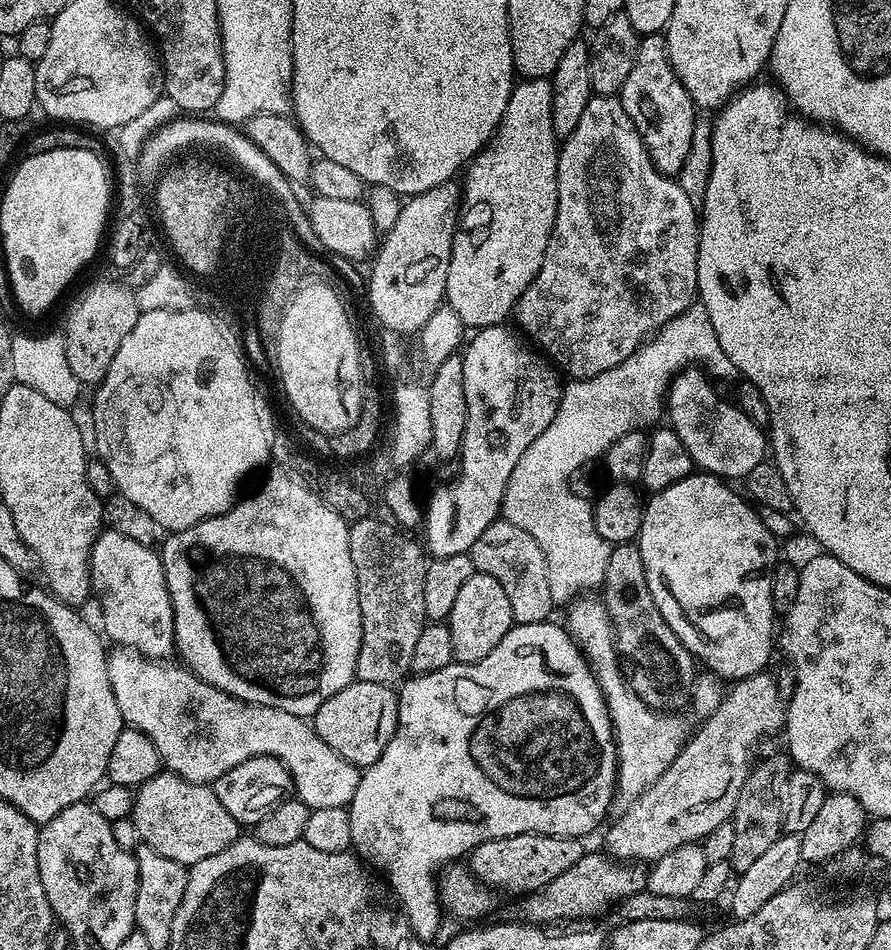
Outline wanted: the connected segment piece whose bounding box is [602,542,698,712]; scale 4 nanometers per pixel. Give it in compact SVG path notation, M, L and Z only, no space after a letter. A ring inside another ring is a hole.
M639 543L613 547L610 562L606 562L602 599L608 613L618 621L615 625L616 650L622 657L622 671L634 694L657 712L676 712L683 704L685 707L692 698L698 664L684 643L676 637L674 630L666 626L666 618L662 618L652 600ZM615 600L640 600L640 612L631 612L624 604L612 604Z

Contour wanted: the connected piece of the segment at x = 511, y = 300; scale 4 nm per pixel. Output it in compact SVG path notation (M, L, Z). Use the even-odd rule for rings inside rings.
M545 78L543 80L521 79L515 85L510 94L510 102L506 102L506 110L502 114L500 124L496 127L496 132L492 139L485 144L484 149L467 165L463 173L464 184L462 183L463 208L459 213L456 222L456 232L452 235L452 249L450 250L450 270L446 270L446 290L444 298L447 307L458 314L458 318L464 323L465 329L479 330L486 327L503 325L505 321L513 315L514 309L521 294L534 282L534 278L540 273L542 258L546 254L548 239L554 226L554 218L558 210L558 138L554 134L554 122L552 121L552 81Z

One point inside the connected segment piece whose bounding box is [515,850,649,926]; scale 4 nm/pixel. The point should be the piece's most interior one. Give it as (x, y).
(598, 882)

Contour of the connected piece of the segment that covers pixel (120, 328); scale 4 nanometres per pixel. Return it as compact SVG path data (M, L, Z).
M100 280L90 285L69 310L68 321L62 329L66 362L70 362L70 370L74 370L84 386L99 386L103 382L106 370L110 370L110 362L114 362L114 354L118 354L118 346L122 346L126 334L134 330L141 314L135 291L123 282L112 280Z

